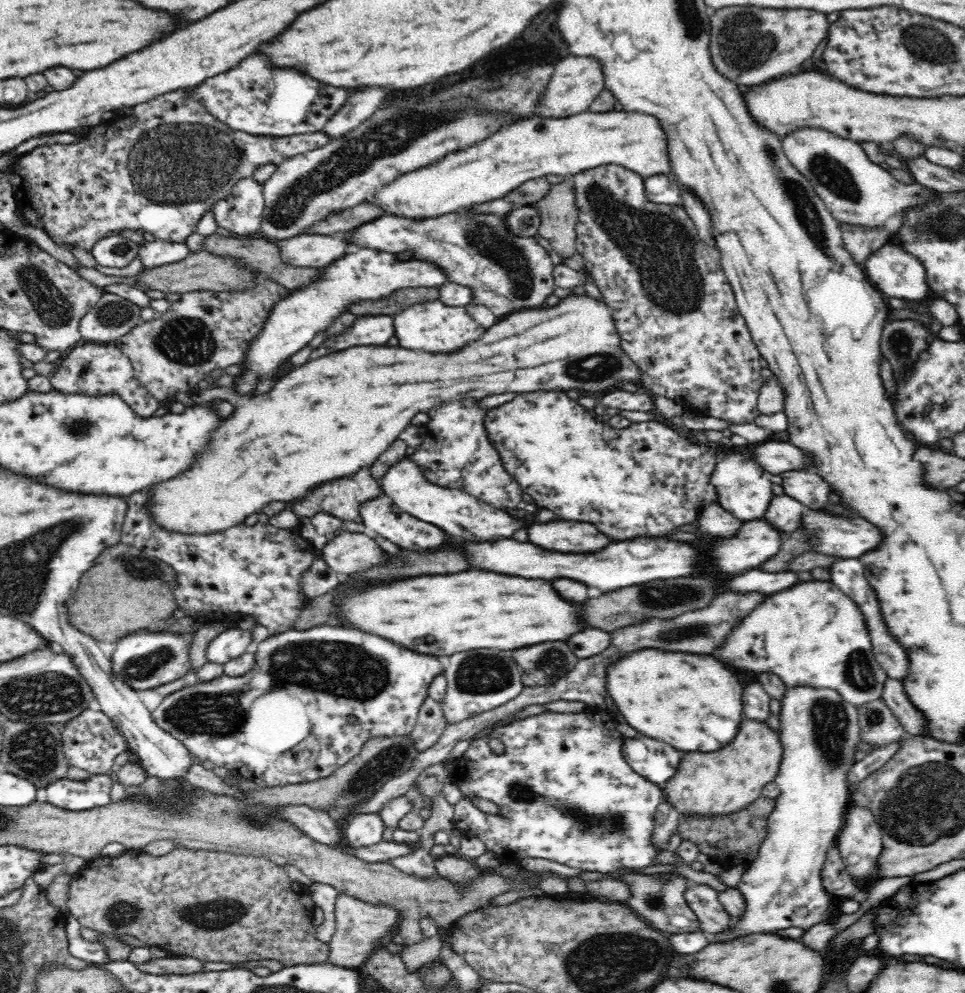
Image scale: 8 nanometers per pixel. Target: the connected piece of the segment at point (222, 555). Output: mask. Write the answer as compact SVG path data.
M136 492L128 500L128 516L122 528L121 542L127 546L134 546L142 550L143 554L162 560L169 564L176 574L176 588L172 590L173 599L177 608L195 618L206 618L212 614L220 616L244 617L251 616L255 626L264 626L269 634L276 635L288 630L296 630L296 622L300 620L300 614L309 602L303 579L305 578L315 558L315 551L299 532L298 525L287 530L280 530L269 523L257 522L253 526L238 522L222 532L210 532L210 534L183 534L172 532L168 528L162 528L156 524L152 514L152 496L150 492Z

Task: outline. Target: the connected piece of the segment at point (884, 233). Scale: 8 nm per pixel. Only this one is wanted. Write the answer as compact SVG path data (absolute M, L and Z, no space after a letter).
M841 223L844 247L858 261L863 264L884 245L892 243L898 230L884 227L868 227Z

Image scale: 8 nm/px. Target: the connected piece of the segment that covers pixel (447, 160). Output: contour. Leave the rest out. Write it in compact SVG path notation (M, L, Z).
M582 112L564 118L533 117L502 126L491 132L485 139L479 140L467 147L448 152L440 160L430 166L406 172L398 176L392 183L384 184L372 197L364 202L377 206L382 214L405 218L420 222L420 220L436 220L446 214L454 214L458 210L472 208L476 204L486 204L492 200L500 200L514 192L522 184L530 180L557 175L572 176L584 170L596 169L604 165L617 165L634 172L646 179L657 175L670 176L673 173L668 150L668 136L656 116L648 116L644 112Z

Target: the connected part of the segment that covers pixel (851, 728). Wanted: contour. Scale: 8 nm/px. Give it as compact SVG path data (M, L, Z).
M808 684L800 686L793 686L786 688L784 694L781 696L780 710L779 710L779 737L782 741L782 762L778 771L778 776L775 778L775 783L779 786L781 796L776 798L774 810L768 817L768 828L766 838L760 844L760 850L756 860L749 864L746 872L741 876L741 881L737 884L737 888L742 891L744 899L746 899L746 914L744 920L740 920L740 924L734 928L736 932L732 932L730 936L724 936L722 940L730 940L739 936L746 936L752 933L773 933L782 928L801 928L806 930L813 924L825 921L833 917L830 905L832 903L832 896L829 895L822 887L820 872L822 872L822 865L824 864L827 852L830 847L836 844L837 836L843 827L843 818L849 808L851 800L851 792L848 786L845 785L846 777L848 776L850 767L855 763L852 759L854 756L856 744L859 742L859 722L856 706L842 698L834 689L816 687Z

